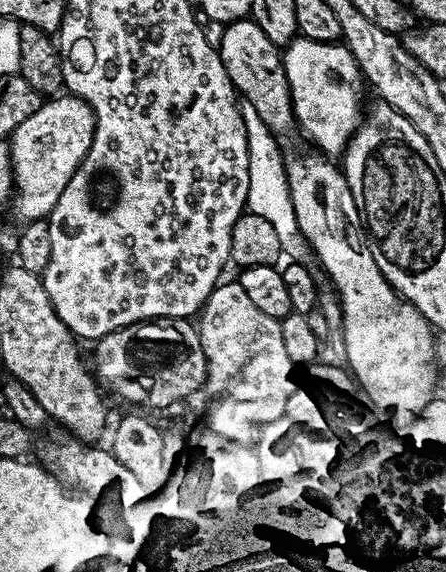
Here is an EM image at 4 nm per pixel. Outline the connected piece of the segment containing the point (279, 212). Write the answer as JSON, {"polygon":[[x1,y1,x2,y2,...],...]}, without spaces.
{"polygon":[[246,102,240,103,242,121,246,125,246,149,250,157,250,189,248,190,247,210,258,217,266,217,274,225,274,233,282,240,288,235,300,232,298,217,294,213,294,201,290,197,290,185,286,173,286,155,280,152,277,132,271,131,258,117,258,109]]}

